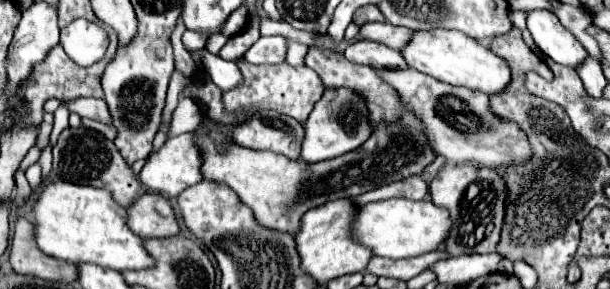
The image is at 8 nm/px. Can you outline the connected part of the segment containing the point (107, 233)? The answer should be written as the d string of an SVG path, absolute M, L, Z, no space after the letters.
M49 182L35 202L35 238L45 254L71 264L89 262L117 272L153 266L153 258L147 254L143 240L127 226L127 210L117 206L107 190L93 186Z

